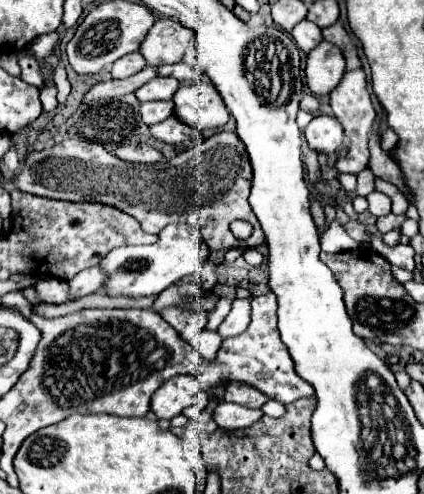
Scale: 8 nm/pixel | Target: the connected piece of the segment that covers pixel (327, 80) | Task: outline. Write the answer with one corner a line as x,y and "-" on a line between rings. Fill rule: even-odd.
321,42
315,46
307,56
307,86
313,94
329,94
339,82
345,72
345,58
337,46
331,42

